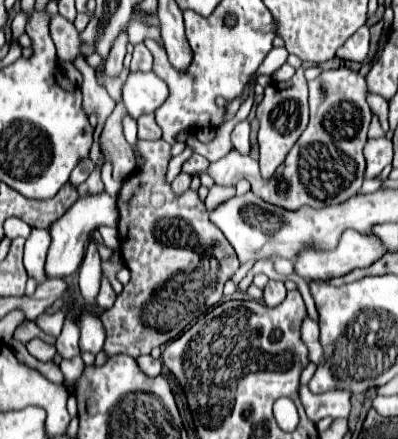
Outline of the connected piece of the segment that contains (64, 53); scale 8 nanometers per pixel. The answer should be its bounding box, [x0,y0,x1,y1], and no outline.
[51,16,81,62]

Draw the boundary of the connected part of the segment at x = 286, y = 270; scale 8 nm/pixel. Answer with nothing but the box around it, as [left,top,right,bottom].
[273,258,293,276]

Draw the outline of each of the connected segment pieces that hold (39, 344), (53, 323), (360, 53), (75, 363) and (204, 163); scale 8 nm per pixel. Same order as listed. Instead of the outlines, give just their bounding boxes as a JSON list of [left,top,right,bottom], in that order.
[[27,338,57,362],[35,310,63,336],[337,26,369,62],[59,356,85,388],[183,154,209,174]]

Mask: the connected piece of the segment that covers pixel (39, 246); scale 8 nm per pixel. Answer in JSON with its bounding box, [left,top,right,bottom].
[23,228,51,284]

